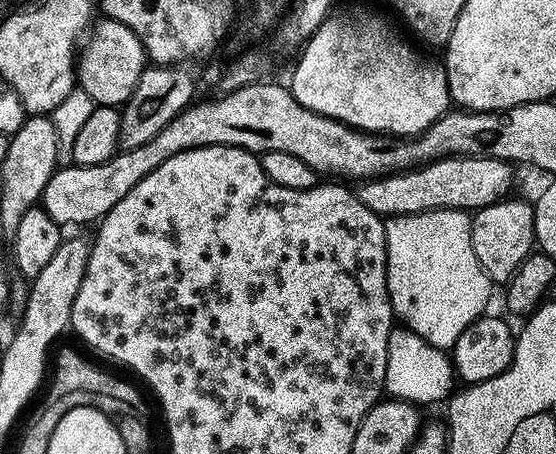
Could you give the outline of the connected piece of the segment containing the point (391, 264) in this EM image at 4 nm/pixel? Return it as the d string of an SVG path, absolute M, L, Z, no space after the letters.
M432 210L422 214L401 214L398 218L388 219L385 222L385 247L387 248L387 292L389 293L389 303L396 321L400 325L402 322L409 330L394 328L389 333L389 339L387 340L387 376L385 377L384 393L390 399L413 403L413 394L417 394L417 334L423 336L423 340L427 340L427 344L431 344L440 350L448 351L455 344L455 340L459 340L463 328L467 328L467 324L471 324L476 318L480 318L486 313L485 305L489 302L491 283L487 272L483 272L483 268L475 256L475 248L471 248L471 218L464 210Z

